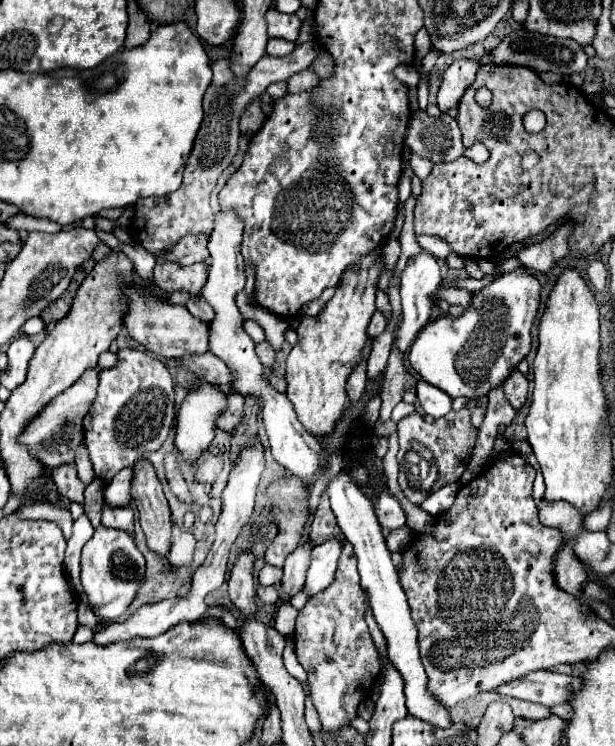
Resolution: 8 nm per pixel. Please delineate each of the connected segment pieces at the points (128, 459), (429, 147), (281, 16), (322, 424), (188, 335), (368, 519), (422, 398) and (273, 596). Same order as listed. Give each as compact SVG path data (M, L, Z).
M121 349L117 353L117 365L113 369L105 369L99 373L99 389L89 413L83 421L83 437L85 447L89 451L89 459L93 463L93 471L97 469L125 469L135 463L143 453L155 451L169 435L169 427L175 417L175 393L173 393L173 379L169 369L155 359L147 351L139 349Z
M413 113L405 135L405 143L411 151L431 163L451 163L465 153L459 125L447 113L439 117Z
M271 7L265 13L265 21L267 21L269 39L281 37L281 39L287 39L287 41L295 41L297 35L299 35L301 19L297 15L287 15L287 13L281 13L275 7Z
M379 251L363 257L363 265L357 273L343 275L341 287L333 295L333 299L325 305L325 309L317 317L303 317L297 335L299 341L291 349L287 357L287 399L293 403L297 419L305 427L305 431L317 439L331 435L335 423L341 419L347 401L347 375L357 361L365 339L367 325L375 311L375 289L377 277L383 271L383 263L375 263Z
M125 285L123 293L127 297L127 313L123 315L123 323L129 335L143 347L147 347L147 351L157 353L165 359L173 359L185 353L205 353L209 349L207 323L193 317L185 305L167 303L165 299L135 285Z
M335 473L333 477L329 477L329 481L325 485L325 495L331 501L331 509L333 509L335 517L337 517L337 523L339 523L345 539L355 547L355 555L359 559L361 587L371 597L371 609L373 609L375 621L377 621L377 625L381 627L381 631L383 631L383 635L387 639L389 659L393 661L393 665L399 669L399 673L405 679L407 711L413 717L423 719L423 721L427 721L431 725L447 727L451 723L449 711L439 701L435 701L429 695L429 691L425 689L427 675L425 675L421 659L419 659L417 629L415 629L415 625L411 621L405 591L401 589L397 571L395 571L395 567L391 563L391 553L389 553L389 549L385 545L385 537L383 537L383 531L381 531L381 525L377 523L377 517L373 513L373 505L369 501L369 497L359 489L359 485L347 473Z
M419 381L417 385L417 399L421 403L421 409L423 413L439 419L439 417L445 417L449 411L451 411L451 403L453 399L449 399L449 395L433 385L429 385L427 381Z
M259 585L257 595L259 595L259 599L263 599L263 603L277 603L279 601L279 595L277 595L275 587L263 587L263 585Z

